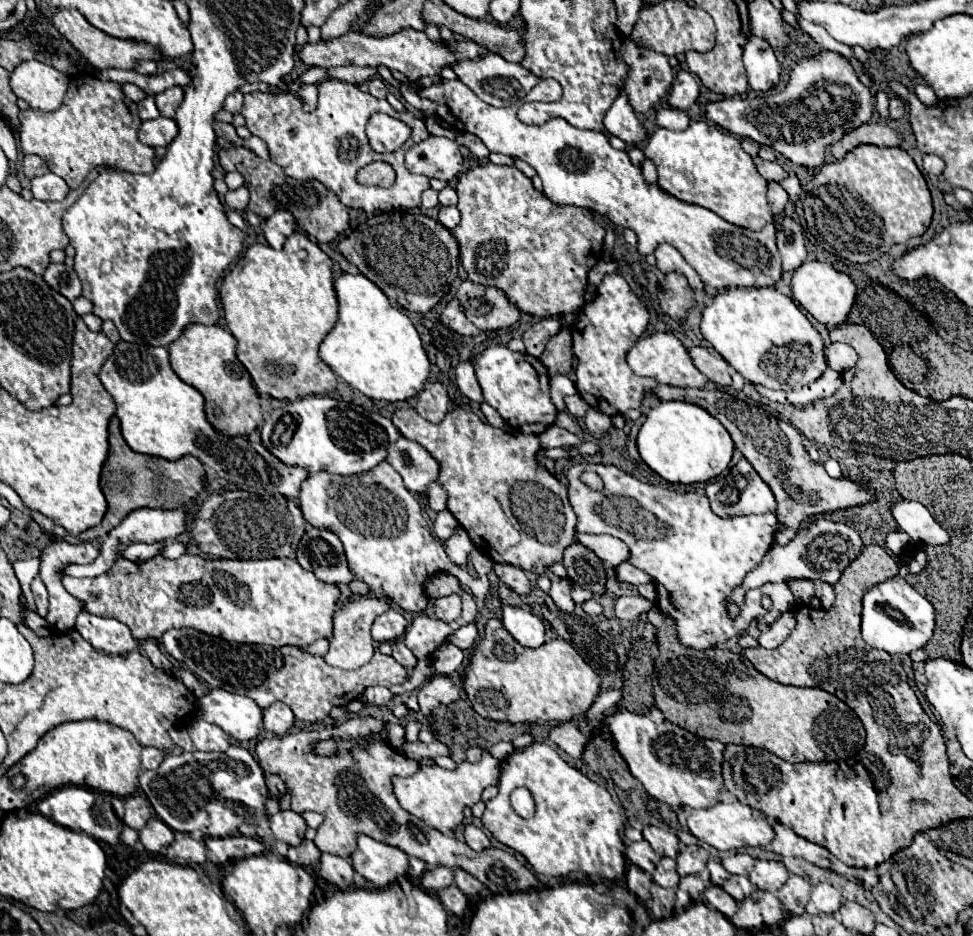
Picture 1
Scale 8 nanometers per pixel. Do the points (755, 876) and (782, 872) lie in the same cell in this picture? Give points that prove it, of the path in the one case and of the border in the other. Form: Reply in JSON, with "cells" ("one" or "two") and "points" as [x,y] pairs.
{"cells":"one","points":[[762,879]]}

